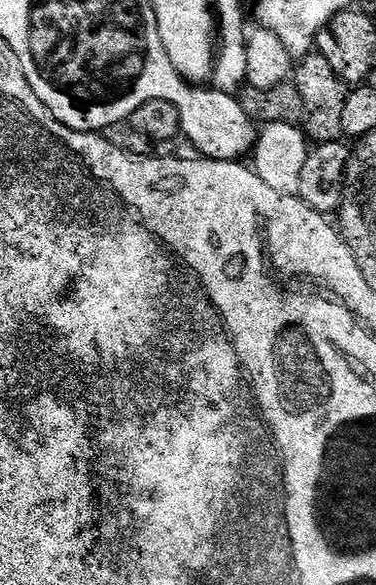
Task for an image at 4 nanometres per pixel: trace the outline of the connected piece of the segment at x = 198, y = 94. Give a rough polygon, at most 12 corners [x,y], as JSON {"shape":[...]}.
{"shape":[[192,88],[179,125],[206,157],[238,162],[257,126],[238,97]]}

